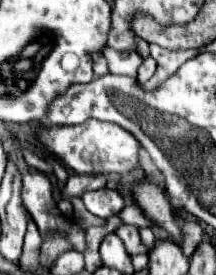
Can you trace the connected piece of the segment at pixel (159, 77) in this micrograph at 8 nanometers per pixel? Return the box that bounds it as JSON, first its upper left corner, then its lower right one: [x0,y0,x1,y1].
[143,44,199,92]

